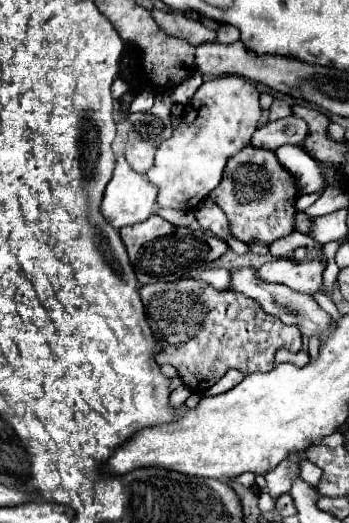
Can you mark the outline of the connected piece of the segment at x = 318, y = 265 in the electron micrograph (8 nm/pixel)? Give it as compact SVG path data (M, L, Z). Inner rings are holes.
M275 259L265 263L259 269L259 275L271 283L283 283L299 293L313 295L323 287L323 271L325 259L311 261L291 261L291 259Z

